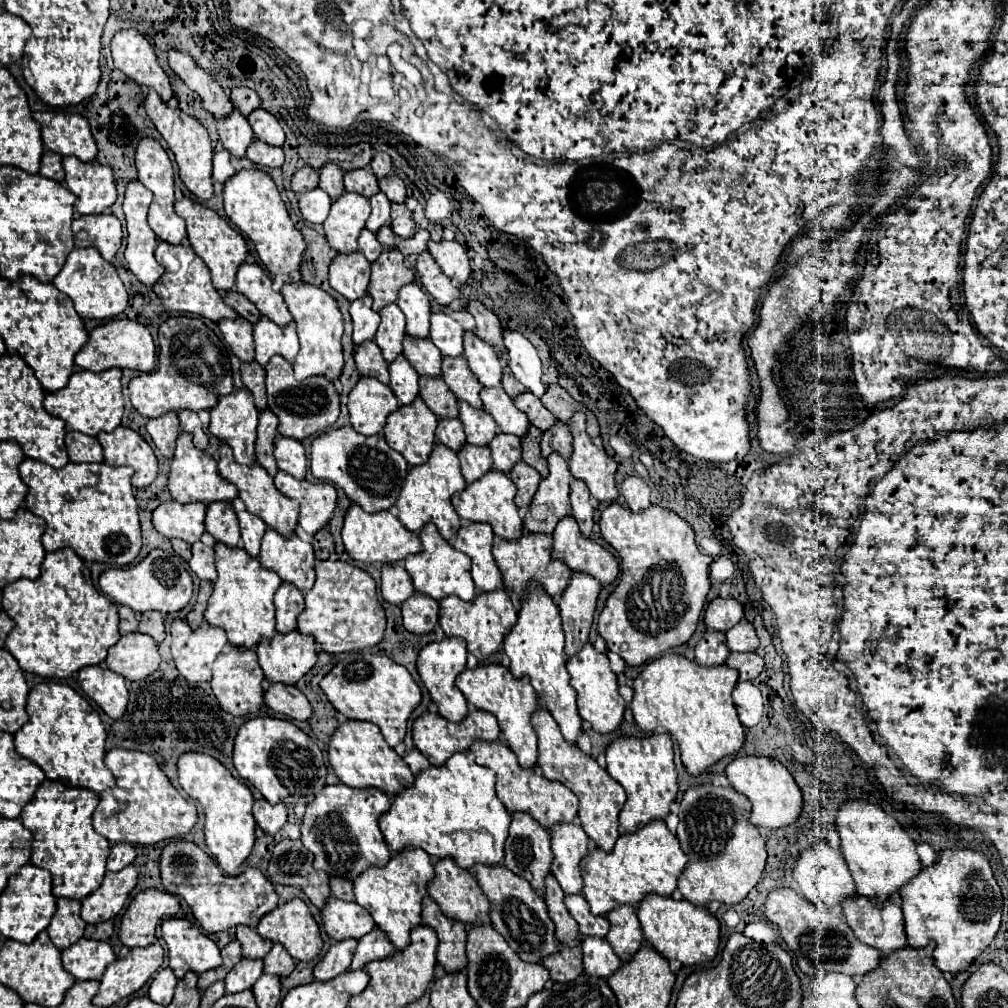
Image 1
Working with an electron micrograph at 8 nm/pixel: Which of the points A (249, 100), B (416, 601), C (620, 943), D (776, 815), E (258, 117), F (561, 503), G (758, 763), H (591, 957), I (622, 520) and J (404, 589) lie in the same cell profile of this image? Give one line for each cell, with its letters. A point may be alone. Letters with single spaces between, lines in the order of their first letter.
A
B
C
D G
E
F
H
I
J

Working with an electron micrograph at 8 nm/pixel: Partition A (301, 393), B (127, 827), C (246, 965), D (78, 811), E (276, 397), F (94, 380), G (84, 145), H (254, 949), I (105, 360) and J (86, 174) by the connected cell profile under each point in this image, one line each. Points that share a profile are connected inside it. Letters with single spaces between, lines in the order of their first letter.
A E
B
C
D
F
G
H
I
J

